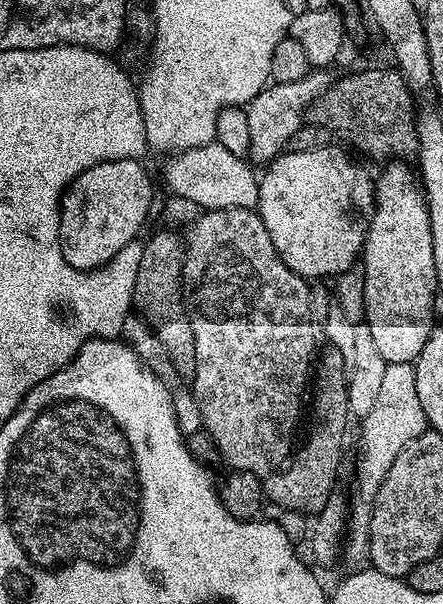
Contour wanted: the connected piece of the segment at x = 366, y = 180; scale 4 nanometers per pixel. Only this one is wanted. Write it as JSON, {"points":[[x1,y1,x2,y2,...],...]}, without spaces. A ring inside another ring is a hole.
{"points":[[335,146,319,147,313,151,306,153,298,153,297,151,285,150,276,156,271,163,263,168,262,174,259,176,260,184,260,201,258,204,258,214,260,219,266,225,266,233,270,233,270,241,274,241,274,249,278,253,278,257,286,264,294,273,303,275,309,281,315,279,324,279,327,275,337,277,344,271,352,269,361,258,364,249,364,238,368,232,368,223,372,220,372,209,376,205,376,189,374,186,373,176,367,175,358,164,352,159,347,159,340,151,335,151]]}

